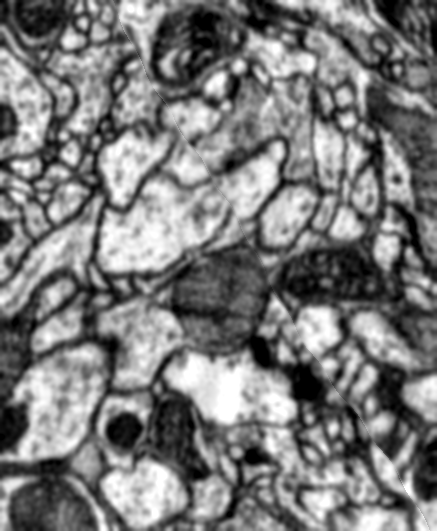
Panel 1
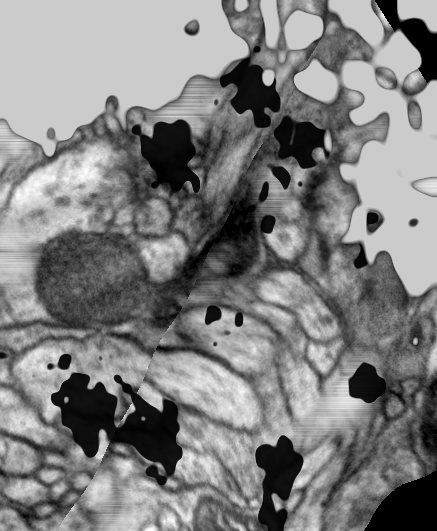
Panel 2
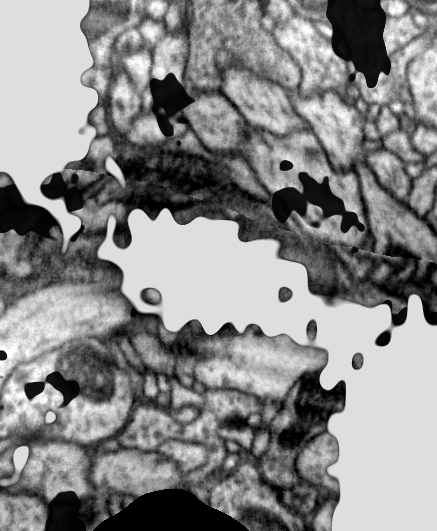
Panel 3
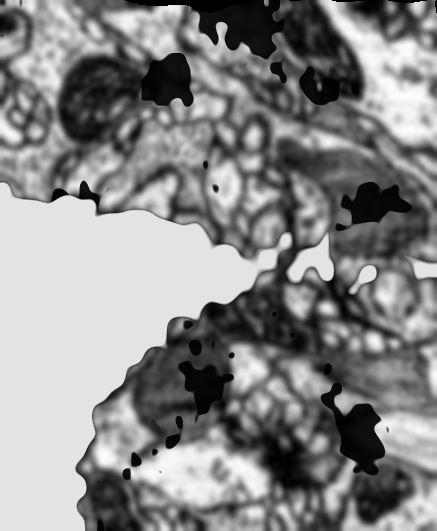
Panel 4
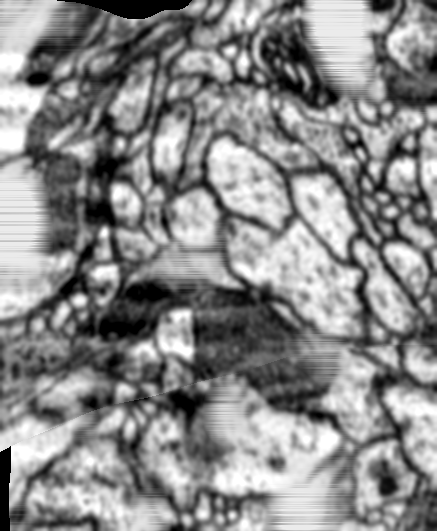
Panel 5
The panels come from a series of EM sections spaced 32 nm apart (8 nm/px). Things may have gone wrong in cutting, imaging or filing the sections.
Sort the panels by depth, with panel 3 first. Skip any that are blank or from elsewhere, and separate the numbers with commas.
3, 1, 4, 2, 5

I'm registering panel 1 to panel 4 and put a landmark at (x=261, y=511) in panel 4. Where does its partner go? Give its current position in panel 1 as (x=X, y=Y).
(x=293, y=436)

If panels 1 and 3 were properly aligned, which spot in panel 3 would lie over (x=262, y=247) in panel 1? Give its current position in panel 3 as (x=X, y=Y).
(x=233, y=146)

